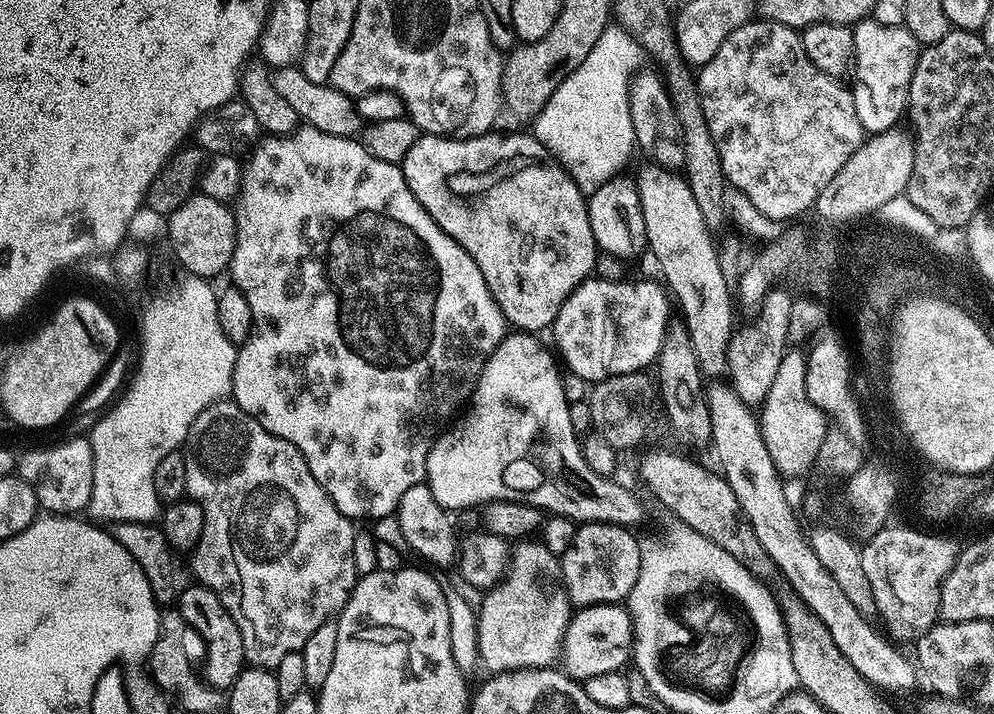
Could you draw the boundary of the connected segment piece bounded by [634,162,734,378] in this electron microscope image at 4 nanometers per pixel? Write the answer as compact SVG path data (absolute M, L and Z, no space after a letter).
M653 162L645 163L646 166L641 170L637 176L634 176L634 183L638 194L640 195L640 205L642 206L642 222L646 226L646 238L648 239L646 248L654 259L660 263L660 272L664 275L663 283L666 285L667 291L671 293L676 300L680 303L679 315L684 321L684 325L690 330L690 340L694 342L694 354L698 358L698 366L700 367L701 373L705 377L711 378L711 376L721 376L725 375L728 366L728 343L732 337L734 331L734 323L732 324L732 296L734 300L734 292L730 289L730 281L726 278L726 274L722 274L722 266L720 265L720 254L718 251L717 241L714 239L712 241L712 236L714 236L713 229L706 226L706 218L702 218L702 210L698 210L698 201L694 198L694 193L690 191L690 186L688 185L687 179L679 171L669 170L660 164L655 164Z

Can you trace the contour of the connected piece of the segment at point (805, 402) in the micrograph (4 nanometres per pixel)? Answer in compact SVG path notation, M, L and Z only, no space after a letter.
M800 350L785 351L778 374L774 374L774 386L758 408L762 442L766 442L766 450L770 450L770 458L774 458L774 466L784 478L813 471L828 424L822 410L807 397L805 357Z

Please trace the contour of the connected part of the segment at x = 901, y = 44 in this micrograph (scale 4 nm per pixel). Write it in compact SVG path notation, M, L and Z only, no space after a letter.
M865 18L852 28L854 38L854 76L856 81L850 84L850 91L854 98L854 110L858 110L858 122L863 126L865 133L875 134L888 132L897 127L905 115L910 94L910 78L914 78L914 66L918 62L922 45L910 34L910 30L903 26L882 26L882 22Z

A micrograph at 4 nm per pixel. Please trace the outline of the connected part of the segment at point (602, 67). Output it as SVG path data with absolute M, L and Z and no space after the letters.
M610 26L594 42L594 50L586 54L586 62L556 87L550 102L546 102L531 125L531 135L570 174L580 192L594 193L606 182L617 179L634 152L628 84L641 67L640 60L638 42L625 28Z

